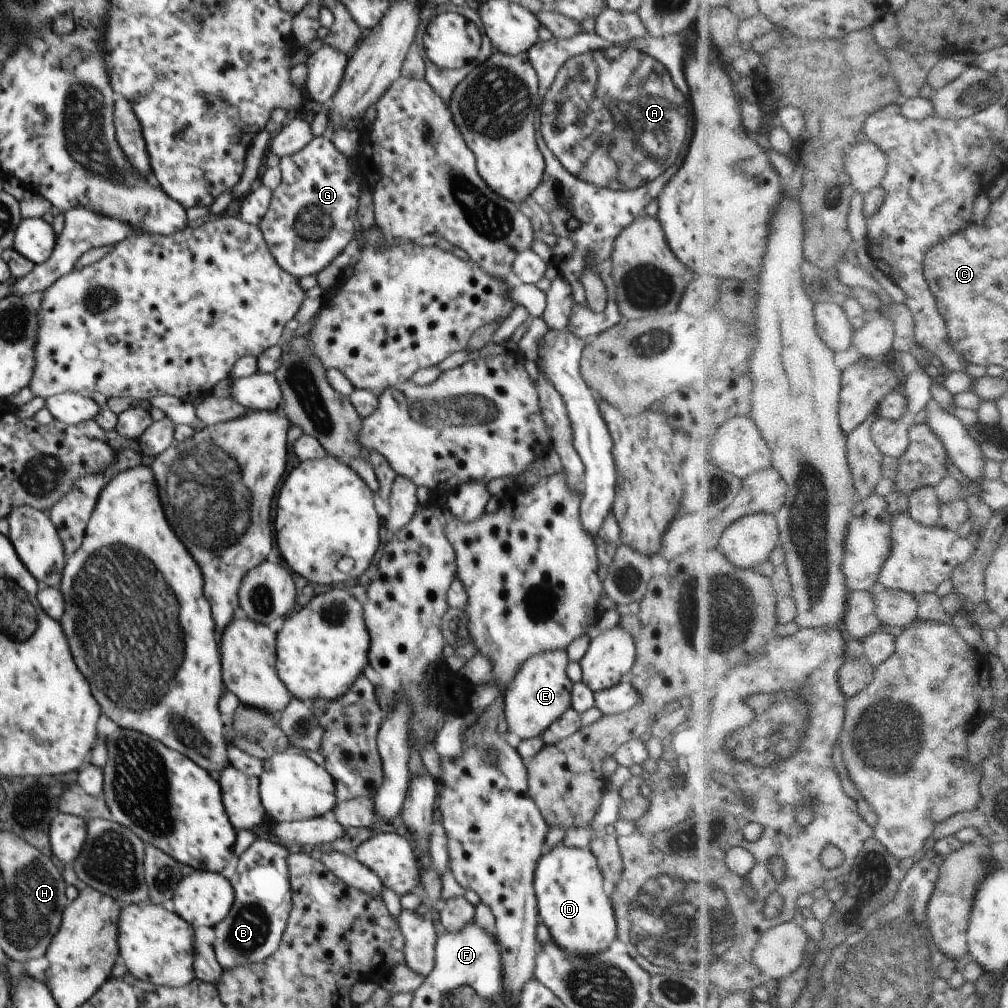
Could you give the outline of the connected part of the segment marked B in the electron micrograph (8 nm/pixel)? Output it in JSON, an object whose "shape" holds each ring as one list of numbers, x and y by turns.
{"shape":[[260,837,234,864,235,872,229,879,235,894,234,903,226,919,213,927,212,948,222,972,244,964,264,962,278,951,292,910,288,856,285,845,275,839,270,842]]}

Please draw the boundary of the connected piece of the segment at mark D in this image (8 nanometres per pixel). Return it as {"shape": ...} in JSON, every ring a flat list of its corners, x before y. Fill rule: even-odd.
{"shape":[[563,842,556,844,552,850,544,850,538,858,534,870,534,894,540,919,550,932,555,944,564,952,578,956,599,954,607,950,616,938,616,918,611,898,604,893,603,873,599,870,597,859,589,848,570,848]]}

